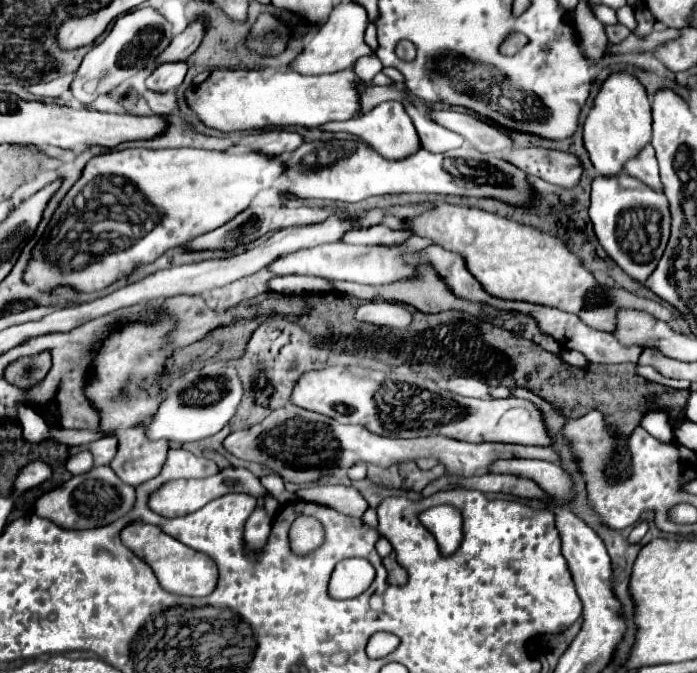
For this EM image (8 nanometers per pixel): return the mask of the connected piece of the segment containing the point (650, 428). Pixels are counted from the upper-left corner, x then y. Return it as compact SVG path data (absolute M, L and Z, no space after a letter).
M655 409L655 411L649 411L643 421L641 421L641 427L653 435L655 439L659 439L662 442L671 442L674 440L673 429L669 425L669 415L661 409Z

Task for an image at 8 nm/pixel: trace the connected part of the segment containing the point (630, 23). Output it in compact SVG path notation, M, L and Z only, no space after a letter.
M625 5L623 9L617 11L617 17L619 17L619 23L625 25L629 31L635 31L637 29L637 21L633 17L633 9L629 5Z

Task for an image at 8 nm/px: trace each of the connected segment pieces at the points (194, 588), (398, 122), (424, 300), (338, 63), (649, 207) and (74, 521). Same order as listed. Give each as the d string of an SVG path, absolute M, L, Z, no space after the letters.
M131 523L121 531L121 541L125 547L129 547L141 561L145 561L153 569L159 585L167 593L185 595L185 597L205 597L213 593L217 585L217 575L219 575L215 561L179 543L171 535L163 533L159 527L149 525L149 523Z
M385 101L385 103L377 105L373 111L361 115L359 119L329 122L320 126L319 129L332 133L355 133L357 137L361 137L363 141L367 141L385 159L403 159L403 157L407 157L409 153L413 153L419 147L419 137L417 137L415 125L413 125L411 117L407 115L403 103L399 103L399 101Z
M427 267L427 269L419 269L419 275L417 279L411 279L411 281L397 281L397 283L389 283L389 285L381 285L381 287L369 287L369 285L359 285L359 283L345 283L345 281L331 281L333 289L335 291L341 291L341 293L347 293L347 295L353 295L353 297L359 297L359 299L365 299L365 301L395 301L395 303L407 303L407 305L413 305L415 309L419 309L421 313L441 313L441 311L449 311L449 309L455 309L455 311L467 311L471 315L475 315L477 309L481 309L479 303L473 303L473 301L463 301L461 297L455 297L451 293L451 289L447 289L445 281L435 273L433 267Z
M347 1L337 3L333 13L329 15L327 23L321 25L321 29L313 35L303 51L295 58L292 69L302 75L323 75L323 73L337 73L351 69L357 59L365 55L373 55L371 47L363 41L363 33L367 27L367 13L361 5Z
M627 173L611 177L597 175L593 179L589 217L593 221L595 235L607 255L625 273L643 283L659 263L659 257L663 255L671 235L671 213L665 193L643 185L643 181Z
M103 465L93 467L83 475L75 475L67 483L51 491L45 491L41 497L35 499L35 513L39 517L51 519L63 529L91 529L117 521L133 507L133 503L135 503L135 489L119 481L119 477L113 473L109 465Z

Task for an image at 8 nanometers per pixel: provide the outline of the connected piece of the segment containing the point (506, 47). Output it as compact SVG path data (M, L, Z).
M511 33L503 43L501 43L501 47L499 47L499 51L503 53L503 55L515 55L521 47L525 47L527 45L527 37L525 35L521 35L521 33Z

